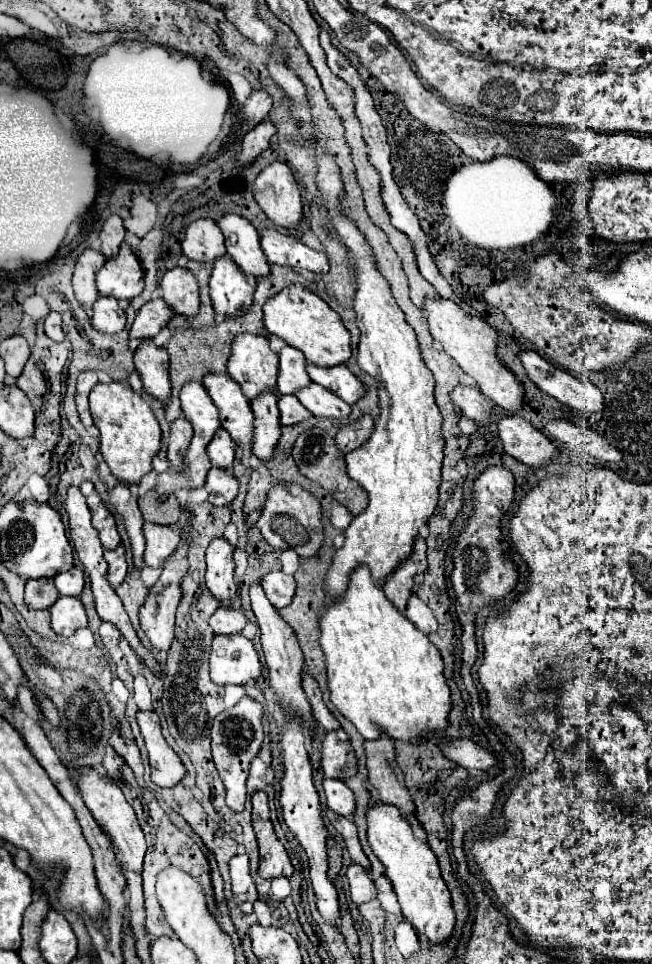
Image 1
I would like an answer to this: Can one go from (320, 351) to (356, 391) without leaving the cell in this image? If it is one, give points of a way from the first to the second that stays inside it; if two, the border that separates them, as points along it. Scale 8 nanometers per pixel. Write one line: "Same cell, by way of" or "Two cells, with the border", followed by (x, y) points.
Two cells, with the border (307, 363), (315, 364), (316, 366), (326, 368), (331, 368), (332, 366), (339, 366), (340, 364), (345, 364)

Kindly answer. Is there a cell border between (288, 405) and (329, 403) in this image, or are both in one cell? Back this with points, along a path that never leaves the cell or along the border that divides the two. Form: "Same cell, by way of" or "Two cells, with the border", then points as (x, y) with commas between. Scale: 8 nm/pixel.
Two cells, with the border (294, 395), (302, 403), (302, 406), (304, 406), (304, 408), (307, 408), (313, 415)

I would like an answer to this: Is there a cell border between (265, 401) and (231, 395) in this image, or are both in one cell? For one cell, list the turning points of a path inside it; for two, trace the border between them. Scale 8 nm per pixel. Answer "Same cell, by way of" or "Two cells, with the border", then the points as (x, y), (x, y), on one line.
Two cells, with the border (251, 401), (251, 407), (254, 413), (254, 437), (252, 444), (252, 452), (254, 453), (255, 460)

